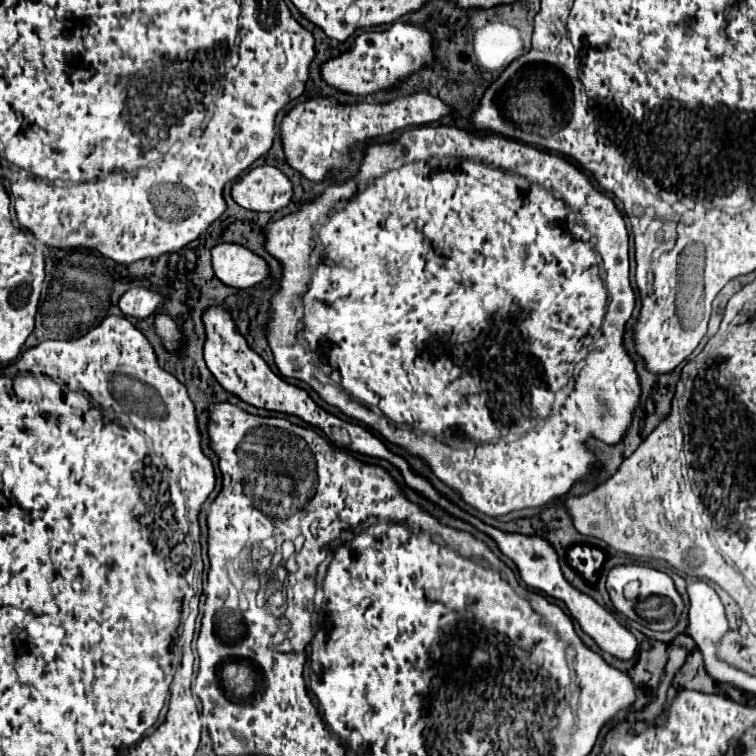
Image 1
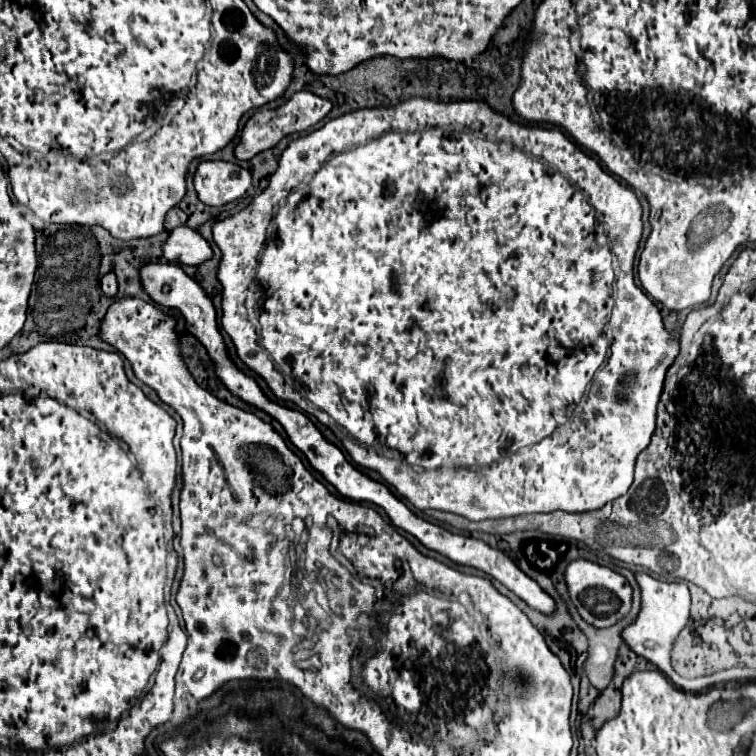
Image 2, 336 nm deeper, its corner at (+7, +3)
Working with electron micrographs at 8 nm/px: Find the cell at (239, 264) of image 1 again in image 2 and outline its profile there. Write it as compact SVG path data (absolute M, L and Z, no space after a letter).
M179 226L175 228L163 244L163 256L173 264L197 266L213 256L207 240L193 228Z

